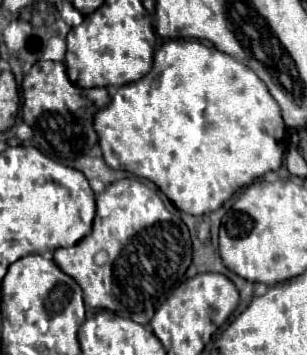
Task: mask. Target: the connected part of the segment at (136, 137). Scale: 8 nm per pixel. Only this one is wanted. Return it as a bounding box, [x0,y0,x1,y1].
[94,39,288,216]

